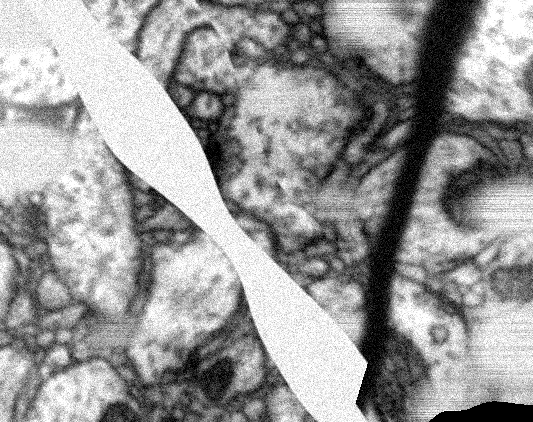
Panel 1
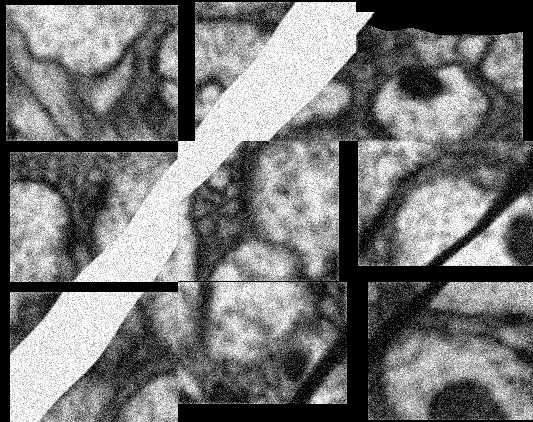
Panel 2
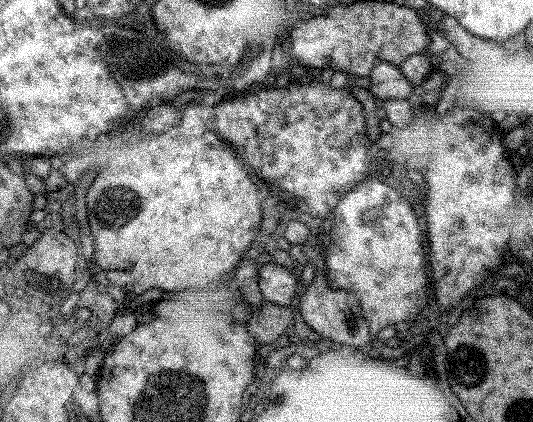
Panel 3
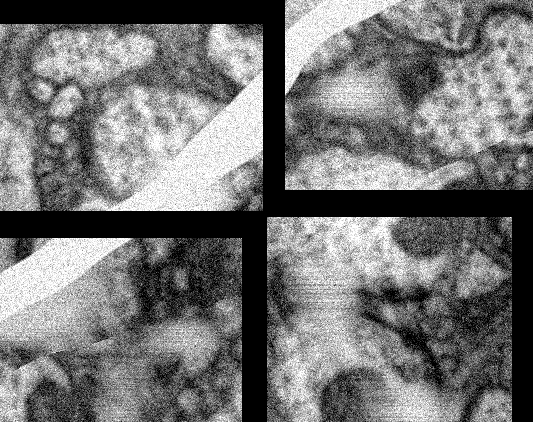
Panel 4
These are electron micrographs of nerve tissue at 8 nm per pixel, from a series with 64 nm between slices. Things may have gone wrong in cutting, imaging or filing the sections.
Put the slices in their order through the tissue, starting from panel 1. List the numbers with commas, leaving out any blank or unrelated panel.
1, 4, 2, 3

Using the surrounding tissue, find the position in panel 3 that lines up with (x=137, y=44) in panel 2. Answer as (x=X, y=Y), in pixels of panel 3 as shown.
(x=443, y=15)

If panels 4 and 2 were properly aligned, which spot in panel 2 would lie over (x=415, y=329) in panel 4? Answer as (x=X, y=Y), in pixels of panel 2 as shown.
(x=530, y=346)

